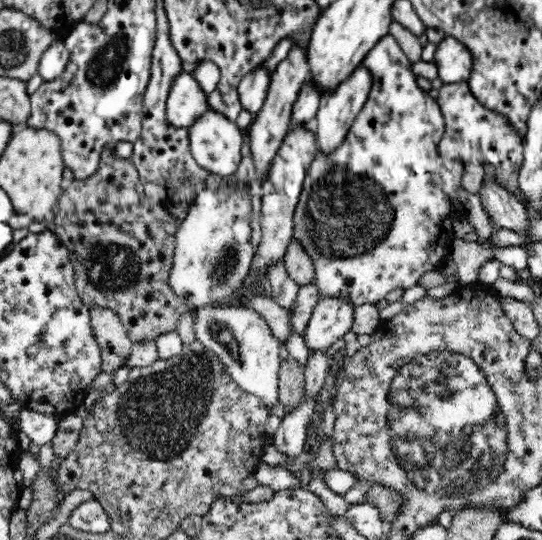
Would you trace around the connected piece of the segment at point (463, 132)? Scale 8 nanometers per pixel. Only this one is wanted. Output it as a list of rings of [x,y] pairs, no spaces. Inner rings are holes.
[[[466,81],[444,83],[438,88],[438,97],[435,99],[442,111],[445,124],[444,134],[441,136],[440,142],[438,142],[440,156],[451,160],[461,158],[462,162],[467,164],[491,164],[496,170],[495,178],[498,179],[498,183],[504,185],[504,189],[510,191],[524,205],[524,195],[522,195],[522,190],[519,186],[518,176],[520,176],[520,168],[522,168],[522,162],[524,162],[525,142],[518,135],[518,131],[514,127],[510,127],[510,121],[506,119],[506,116],[500,115],[500,113],[480,104]]]

